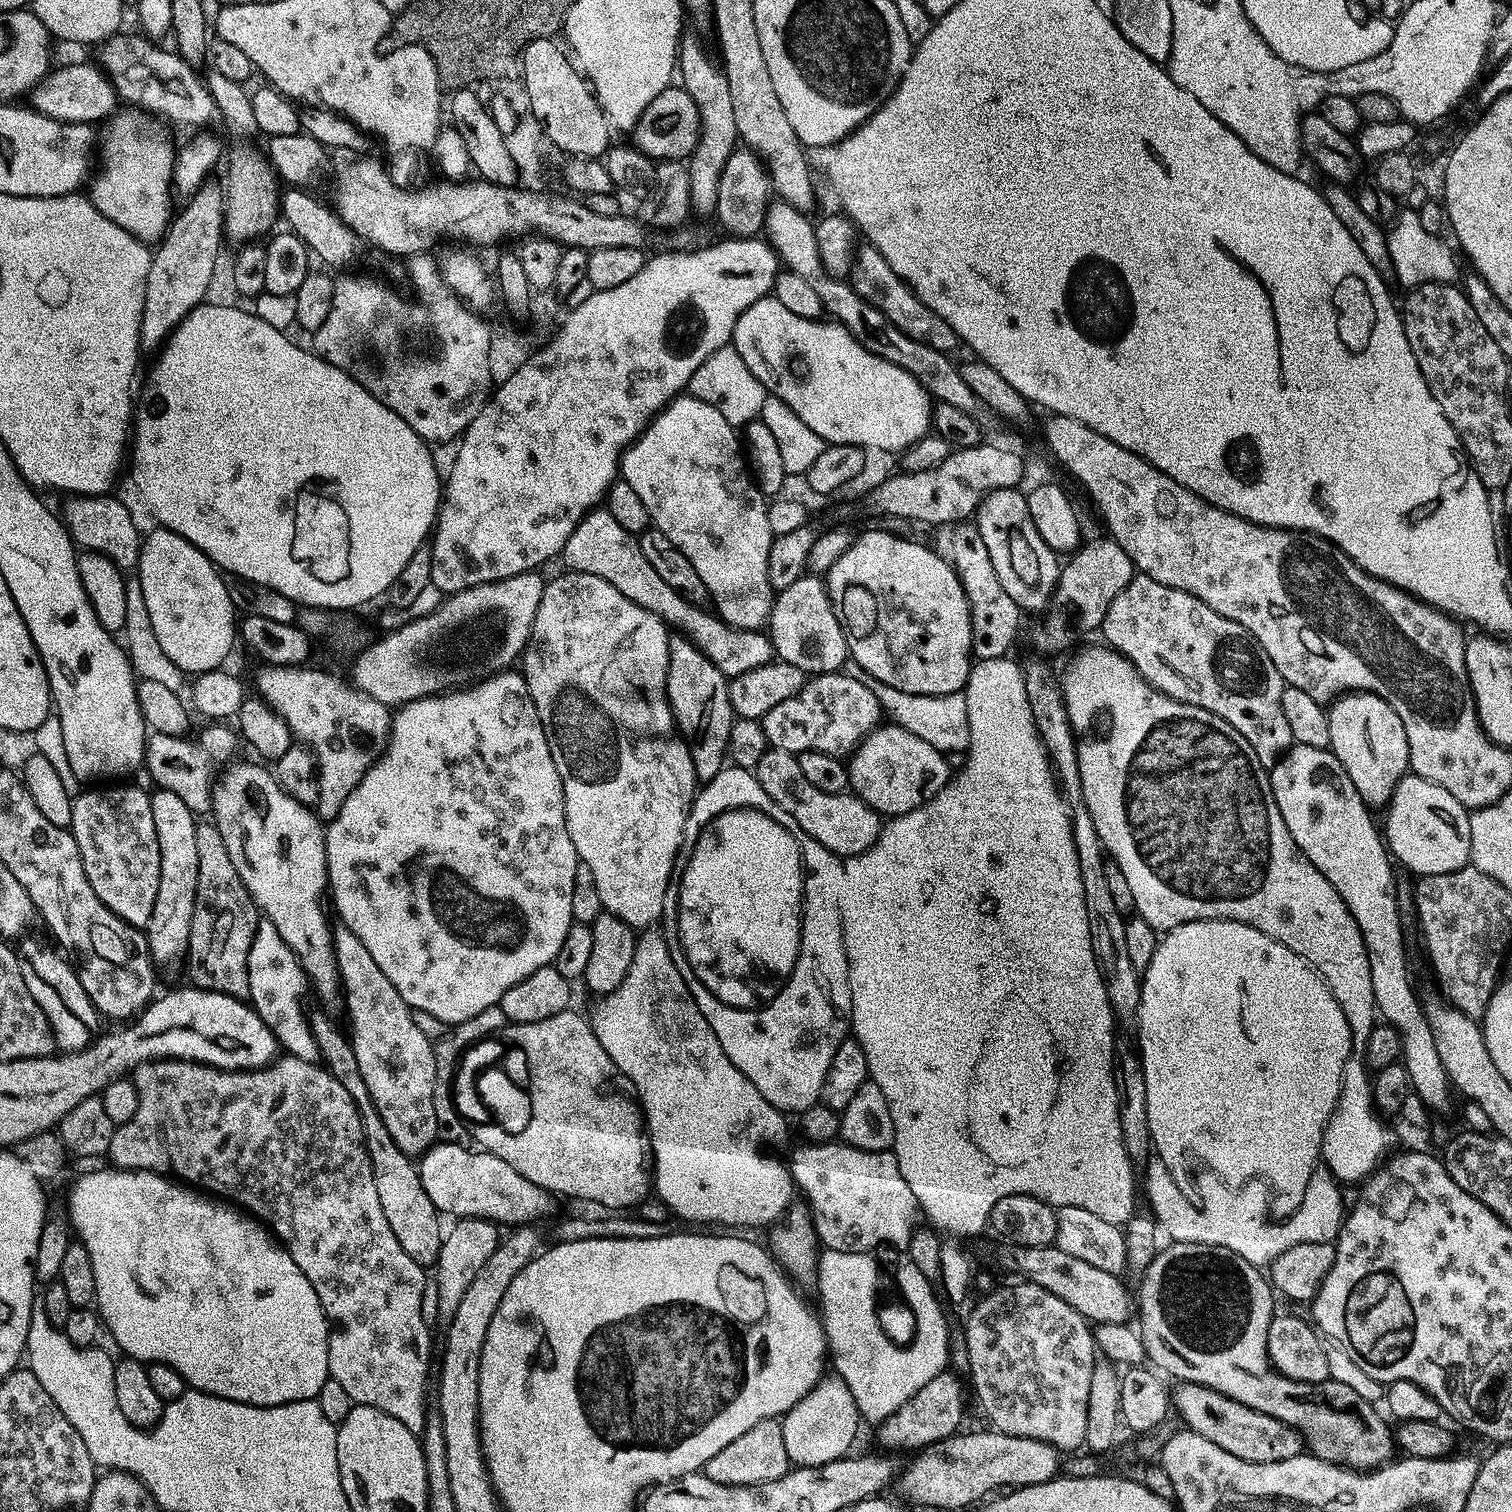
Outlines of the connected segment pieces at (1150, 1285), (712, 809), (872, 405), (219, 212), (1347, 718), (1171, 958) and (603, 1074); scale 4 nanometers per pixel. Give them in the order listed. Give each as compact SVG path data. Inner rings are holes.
M1178 1243L1170 1244L1170 1247L1161 1249L1153 1260L1151 1266L1147 1268L1145 1273L1141 1275L1140 1294L1136 1296L1136 1306L1138 1309L1138 1320L1140 1316L1140 1326L1138 1325L1138 1333L1144 1344L1144 1350L1147 1361L1161 1373L1166 1372L1168 1375L1178 1378L1177 1381L1186 1384L1202 1385L1208 1389L1214 1390L1216 1393L1222 1394L1224 1397L1230 1397L1232 1401L1240 1402L1244 1406L1250 1406L1252 1410L1258 1410L1259 1413L1276 1417L1283 1424L1292 1426L1293 1424L1302 1424L1306 1430L1310 1430L1310 1436L1318 1436L1320 1432L1312 1432L1312 1428L1316 1430L1314 1422L1306 1422L1308 1414L1330 1414L1330 1420L1338 1418L1338 1408L1324 1400L1310 1400L1302 1398L1304 1386L1296 1380L1290 1380L1276 1371L1272 1366L1272 1361L1268 1354L1269 1330L1275 1320L1277 1310L1275 1291L1269 1282L1269 1279L1261 1273L1263 1272L1257 1265L1247 1262L1246 1258L1238 1256L1238 1254L1228 1250L1226 1247L1214 1247L1200 1244Z
M726 766L714 779L707 781L699 789L689 811L688 827L684 830L684 846L676 855L676 865L672 871L672 884L666 894L662 929L664 928L665 932L663 935L671 938L672 957L692 995L704 996L707 991L706 982L696 973L696 967L692 964L692 956L688 956L688 947L682 939L684 936L684 880L688 880L688 872L692 872L696 841L700 840L701 834L708 827L708 824L720 824L720 820L724 820L724 816L736 816L735 811L760 812L769 809L772 805L772 799L757 782L755 773L751 769Z
M769 298L750 306L750 310L746 310L746 314L742 314L736 332L732 336L732 344L743 362L746 362L746 366L750 368L750 373L754 374L754 378L764 384L771 395L782 398L782 402L786 402L786 406L790 406L790 410L794 410L794 414L798 414L798 418L802 418L802 422L806 422L806 426L810 426L810 430L814 430L814 434L821 436L829 445L849 444L865 450L877 448L880 452L896 452L896 454L903 454L908 449L915 447L934 428L934 399L931 393L924 389L910 373L896 366L894 362L883 360L872 354L870 350L866 350L852 337L847 328L841 328L835 322L824 323L820 320L807 320L792 314L789 310L786 310L786 307L782 306L781 302L775 298Z
M206 182L187 201L182 216L177 215L167 236L153 255L150 278L147 280L146 306L143 312L140 346L143 353L157 353L194 309L201 307L218 268L222 244L226 242L224 210L226 192Z
M1354 692L1335 701L1327 709L1330 722L1330 751L1342 762L1346 774L1350 774L1350 782L1362 794L1369 809L1383 809L1392 800L1396 787L1409 775L1412 763L1410 762L1410 742L1406 738L1406 726L1402 726L1402 718L1394 714L1394 706L1390 706L1382 698L1369 692Z
M1203 920L1183 924L1163 937L1147 972L1143 973L1139 1028L1138 1053L1146 1082L1146 1104L1152 1104L1152 1132L1156 1132L1156 1144L1160 1144L1160 1152L1164 1152L1163 1167L1172 1173L1174 1179L1184 1180L1188 1152L1192 1152L1200 1156L1204 1164L1212 1164L1216 1172L1224 1172L1228 1180L1239 1182L1257 1174L1268 1176L1268 1180L1276 1180L1276 1188L1284 1192L1283 1210L1287 1214L1293 1213L1296 1204L1300 1204L1300 1196L1306 1196L1313 1187L1312 1175L1316 1172L1316 1163L1321 1163L1321 1153L1324 1150L1323 1135L1328 1130L1336 1107L1340 1105L1340 1092L1344 1089L1344 1071L1354 1056L1350 1022L1338 998L1334 998L1330 986L1321 978L1320 973L1303 956L1282 946L1274 938L1262 934L1249 924L1239 924L1233 920Z
M569 1010L558 1014L554 1018L546 1018L546 1022L534 1022L533 1024L514 1024L504 1029L508 1036L502 1032L495 1037L494 1042L490 1042L492 1058L496 1062L498 1076L504 1076L508 1084L456 1084L454 1088L454 1099L456 1110L460 1113L460 1119L468 1125L471 1139L476 1139L481 1149L490 1155L502 1158L503 1162L508 1162L518 1174L529 1179L534 1185L542 1190L555 1194L557 1197L569 1196L572 1200L589 1200L592 1204L601 1204L604 1210L632 1210L635 1206L644 1204L649 1199L654 1186L654 1172L652 1169L651 1145L646 1139L646 1120L642 1115L642 1109L631 1095L624 1093L626 1089L625 1081L622 1079L619 1070L616 1069L615 1062L606 1054L602 1042L598 1042L596 1031L592 1029L591 1023L584 1020L576 1013L576 1010ZM546 1074L558 1074L558 1080L552 1078L552 1082L558 1084L546 1084Z

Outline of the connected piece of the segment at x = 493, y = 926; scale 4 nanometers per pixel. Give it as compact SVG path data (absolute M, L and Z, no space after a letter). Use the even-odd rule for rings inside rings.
M509 670L501 672L498 676L491 676L489 680L481 680L480 683L471 685L463 690L449 692L443 696L427 696L424 700L415 700L403 705L395 713L392 722L392 739L388 741L388 749L384 755L379 757L376 765L362 778L358 790L346 798L346 806L338 814L338 818L331 821L326 828L326 854L328 855L328 882L331 888L330 900L336 903L336 912L340 915L339 923L348 928L370 950L370 958L378 962L382 974L394 982L394 986L399 990L400 997L406 1001L409 1008L416 1012L426 1012L438 1018L441 1025L451 1026L454 1024L464 1024L467 1020L472 1020L478 1014L486 1010L497 1007L504 995L518 982L530 978L538 970L555 965L558 958L558 950L562 950L562 942L566 942L566 934L570 934L574 923L574 890L576 889L576 875L580 869L580 855L574 850L574 842L570 838L570 830L566 826L566 806L564 805L564 787L562 778L558 774L558 766L554 766L554 754L550 754L550 742L546 738L546 730L542 726L542 718L538 718L538 710L534 706L534 698L530 694L527 682L519 671Z

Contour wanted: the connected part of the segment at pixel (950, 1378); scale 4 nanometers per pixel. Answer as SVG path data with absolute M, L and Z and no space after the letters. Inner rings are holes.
M949 1370L943 1372L938 1378L934 1378L934 1382L930 1382L930 1386L926 1386L926 1390L918 1390L918 1394L914 1394L914 1398L910 1402L906 1402L906 1406L902 1406L902 1410L898 1410L889 1420L885 1420L883 1424L879 1425L880 1440L888 1447L885 1449L918 1448L917 1450L925 1450L957 1435L963 1429L960 1427L964 1424L964 1411L968 1408L968 1400L964 1397L963 1382L965 1381L959 1375Z

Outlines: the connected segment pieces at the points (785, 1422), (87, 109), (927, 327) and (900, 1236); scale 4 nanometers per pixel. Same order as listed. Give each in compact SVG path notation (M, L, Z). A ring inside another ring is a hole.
M826 1378L781 1421L787 1456L795 1467L819 1468L845 1459L856 1442L862 1417L844 1380Z
M95 63L92 64L72 64L69 68L60 69L57 67L31 93L31 107L60 124L96 126L99 125L99 120L107 121L118 108L116 87Z
M864 246L855 253L854 267L850 275L850 283L854 291L865 300L874 310L878 310L889 320L893 328L902 330L906 338L914 338L914 342L929 344L934 350L945 354L953 354L962 348L962 338L956 333L956 328L950 326L948 320L940 317L938 312L932 309L931 304L925 302L924 298L916 289L911 288L906 280L898 278L894 274L890 262L882 258L878 249Z
M808 1142L792 1156L790 1169L795 1187L808 1199L807 1211L812 1217L812 1225L816 1227L816 1236L821 1245L830 1252L846 1254L872 1254L883 1244L893 1244L896 1248L907 1249L913 1232L918 1228L916 1219L921 1219L920 1205L916 1203L914 1194L902 1178L900 1163L892 1150L869 1150L853 1148L850 1144L833 1142L817 1144Z

